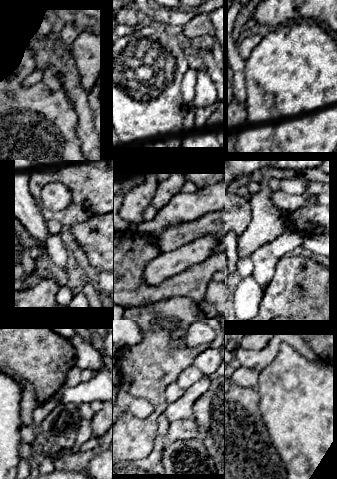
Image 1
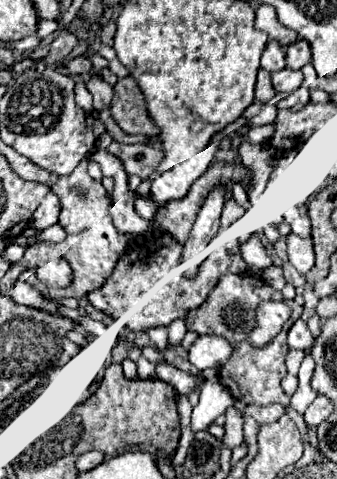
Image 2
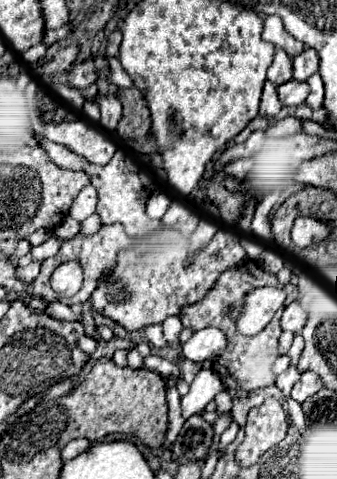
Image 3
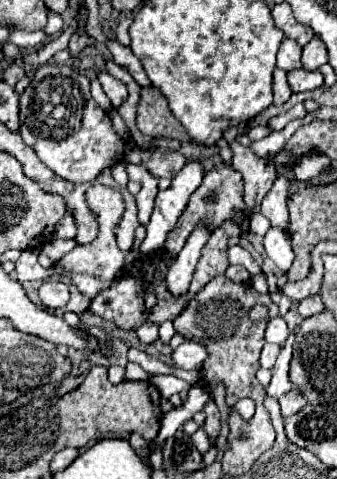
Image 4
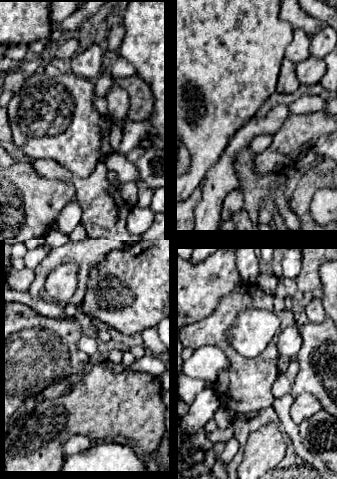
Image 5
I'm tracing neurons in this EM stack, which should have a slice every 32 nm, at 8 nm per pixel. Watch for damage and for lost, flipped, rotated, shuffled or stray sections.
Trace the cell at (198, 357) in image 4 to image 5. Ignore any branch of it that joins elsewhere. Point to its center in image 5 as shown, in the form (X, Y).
(209, 363)

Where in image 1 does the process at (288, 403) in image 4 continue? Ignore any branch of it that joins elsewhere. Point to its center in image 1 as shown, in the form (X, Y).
(182, 430)

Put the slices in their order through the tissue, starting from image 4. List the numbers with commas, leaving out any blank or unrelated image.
4, 1, 2, 3, 5

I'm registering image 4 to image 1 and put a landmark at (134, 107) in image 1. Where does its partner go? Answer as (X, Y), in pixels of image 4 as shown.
(67, 145)

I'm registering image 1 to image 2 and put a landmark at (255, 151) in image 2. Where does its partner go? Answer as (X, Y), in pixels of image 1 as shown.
(268, 211)

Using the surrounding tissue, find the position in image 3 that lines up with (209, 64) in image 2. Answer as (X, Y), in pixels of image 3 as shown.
(216, 75)

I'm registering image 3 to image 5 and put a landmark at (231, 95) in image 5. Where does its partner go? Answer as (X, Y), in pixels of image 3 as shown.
(211, 119)

